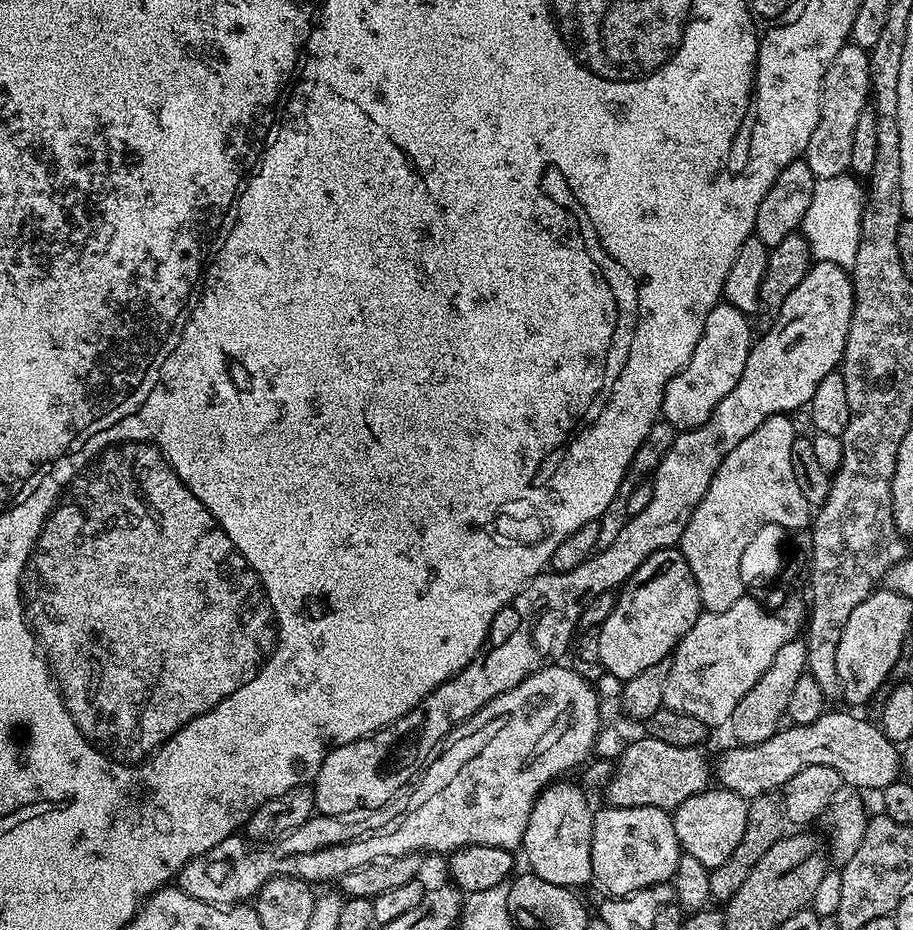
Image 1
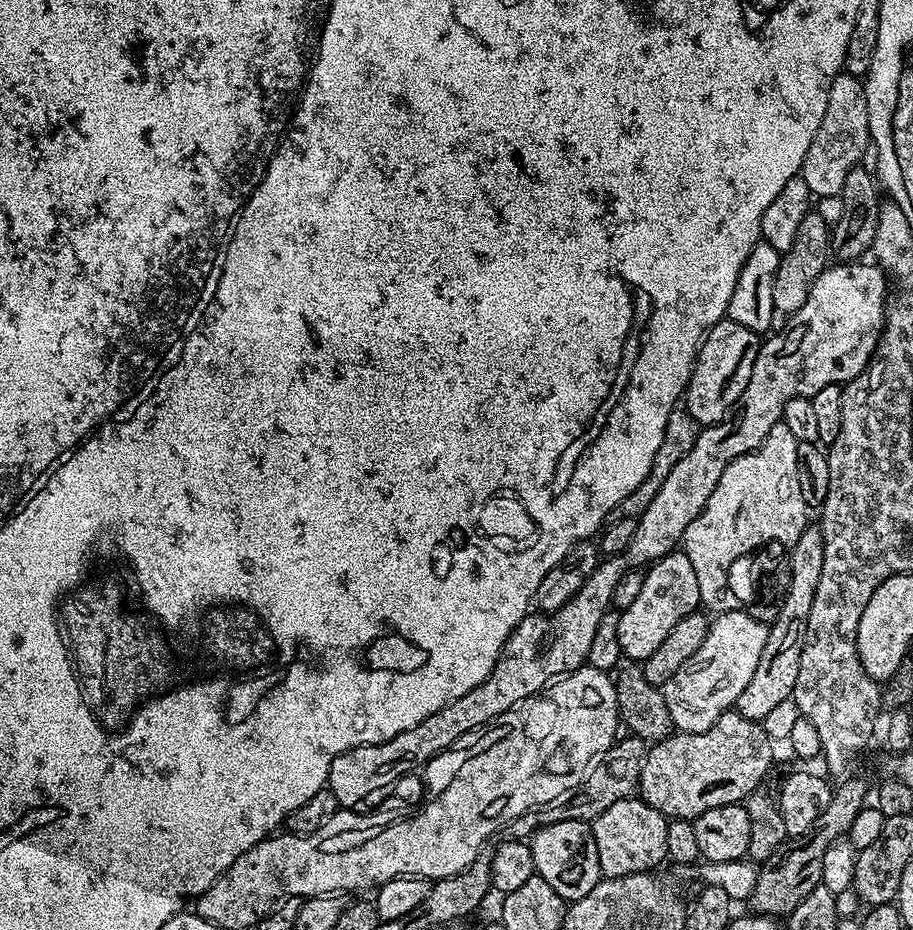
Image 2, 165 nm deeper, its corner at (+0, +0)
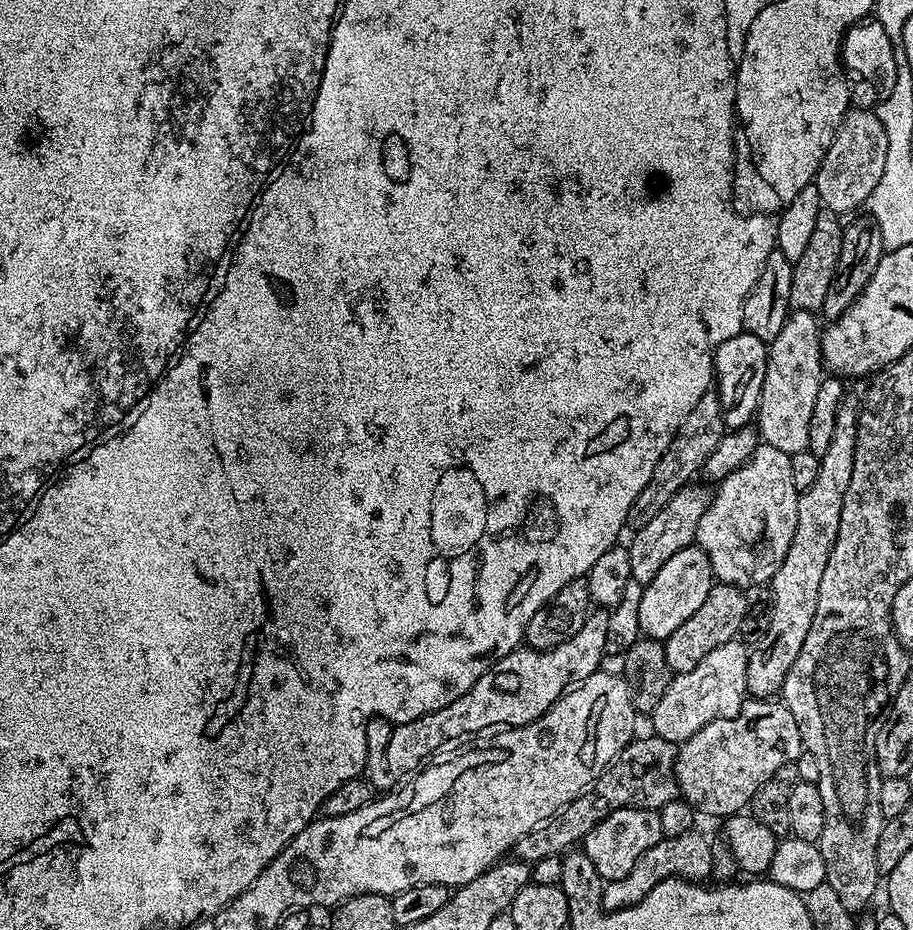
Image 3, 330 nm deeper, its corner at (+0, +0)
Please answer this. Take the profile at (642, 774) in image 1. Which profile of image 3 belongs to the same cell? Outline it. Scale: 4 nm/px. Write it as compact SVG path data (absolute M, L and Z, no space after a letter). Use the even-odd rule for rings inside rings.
M748 698L734 718L718 718L676 749L676 787L697 813L727 818L743 813L754 794L767 780L773 779L784 763L795 762L802 754L798 722L782 702L772 698Z

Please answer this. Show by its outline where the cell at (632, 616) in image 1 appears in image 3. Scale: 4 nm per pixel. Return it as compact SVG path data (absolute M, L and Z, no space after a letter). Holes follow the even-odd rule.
M699 546L678 550L678 554L668 559L666 566L662 566L662 570L658 570L658 574L644 585L642 603L638 606L641 633L649 640L668 640L670 634L674 634L674 630L678 630L678 626L682 626L682 622L702 606L702 602L706 602L706 594L710 594L713 583L710 558L706 558Z

